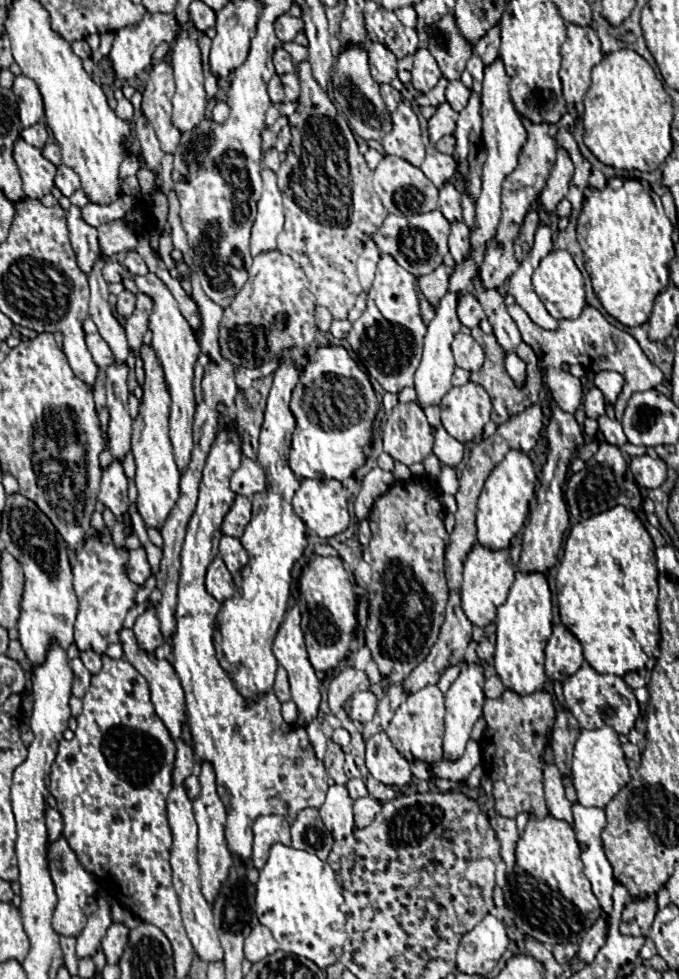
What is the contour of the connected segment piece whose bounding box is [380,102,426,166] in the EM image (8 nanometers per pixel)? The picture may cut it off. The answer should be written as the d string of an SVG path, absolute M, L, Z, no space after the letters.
M400 102L398 108L390 114L392 116L392 132L386 134L380 142L386 154L400 156L416 166L424 162L424 144L420 138L420 124L418 116L410 108L408 102Z

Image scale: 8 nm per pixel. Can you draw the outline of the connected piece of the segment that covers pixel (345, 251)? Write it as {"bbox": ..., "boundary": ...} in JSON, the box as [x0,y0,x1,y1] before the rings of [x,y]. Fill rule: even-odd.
{"bbox":[278,62,388,318],"boundary":[[[300,62],[298,76],[302,92],[298,98],[296,112],[288,118],[292,128],[290,148],[296,158],[284,160],[278,170],[278,188],[282,192],[286,208],[286,224],[278,236],[278,250],[292,256],[292,260],[296,260],[302,266],[306,278],[316,288],[314,290],[316,304],[328,308],[334,318],[346,318],[358,294],[362,292],[362,286],[356,276],[356,260],[363,251],[366,240],[382,226],[388,212],[382,206],[378,194],[374,192],[372,170],[368,168],[364,156],[358,152],[358,144],[348,122],[338,114],[326,90],[316,84],[308,62]]]}

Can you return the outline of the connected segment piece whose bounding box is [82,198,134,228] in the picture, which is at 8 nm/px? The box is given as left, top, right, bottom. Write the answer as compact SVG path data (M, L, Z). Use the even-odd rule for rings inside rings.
M118 198L112 204L88 202L82 208L82 216L90 226L98 228L100 224L106 224L106 222L112 222L112 220L118 220L120 216L124 216L124 212L128 212L132 208L132 204L134 204L134 198Z

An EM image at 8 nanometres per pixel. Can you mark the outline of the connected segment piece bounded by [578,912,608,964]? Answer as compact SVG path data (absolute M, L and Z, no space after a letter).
M602 912L600 918L594 922L594 926L584 934L582 942L580 942L580 950L578 950L578 958L582 962L592 962L596 952L604 946L606 942L606 930L608 930L608 924L606 924L606 914Z

